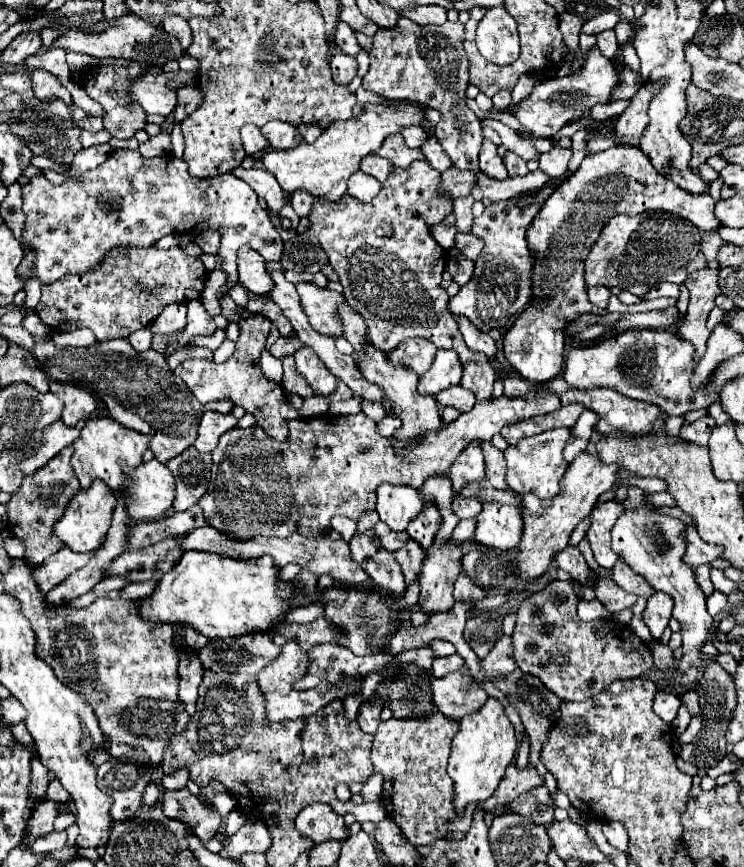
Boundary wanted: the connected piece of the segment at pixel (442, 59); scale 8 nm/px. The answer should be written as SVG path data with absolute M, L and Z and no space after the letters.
M398 18L394 30L378 30L374 36L374 48L370 50L370 70L362 78L362 86L372 90L388 100L402 100L420 106L434 108L442 114L440 122L434 128L434 136L442 144L444 152L450 156L456 170L470 170L472 174L480 172L478 166L478 152L482 146L482 126L478 116L464 104L466 102L466 88L468 88L468 58L464 52L464 24L460 22L446 22L442 26L418 26L408 18Z

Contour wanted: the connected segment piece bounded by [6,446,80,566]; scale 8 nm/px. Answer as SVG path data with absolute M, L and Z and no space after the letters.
M68 446L66 450L62 450L62 454L56 454L38 472L34 472L32 476L26 476L24 484L12 494L12 500L6 504L8 526L14 532L14 536L18 536L24 542L24 546L26 546L24 558L32 566L40 566L44 562L44 558L48 558L50 554L58 552L64 546L52 534L52 526L62 516L70 498L80 490L80 482L78 482L74 470L70 466L72 452L74 452L72 446Z

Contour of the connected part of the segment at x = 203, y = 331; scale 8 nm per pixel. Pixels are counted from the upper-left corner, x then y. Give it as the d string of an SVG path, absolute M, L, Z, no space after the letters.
M190 302L188 304L188 324L186 324L184 330L178 332L176 342L172 344L172 348L174 350L182 350L182 348L186 348L190 344L192 338L196 338L196 336L210 336L210 334L214 334L214 330L216 330L216 324L206 314L202 304L200 302Z

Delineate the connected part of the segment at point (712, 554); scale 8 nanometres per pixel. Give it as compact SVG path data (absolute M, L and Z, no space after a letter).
M686 524L686 544L688 546L686 546L686 554L682 562L686 562L692 568L700 564L710 564L718 556L722 556L722 548L698 548L698 534L690 524Z

